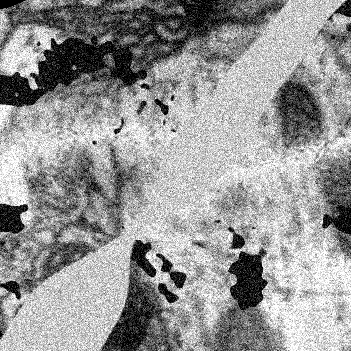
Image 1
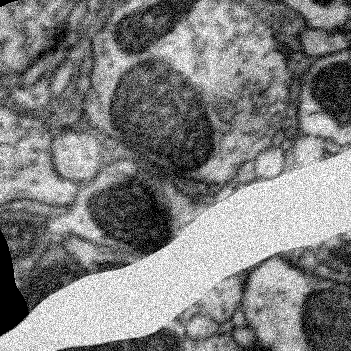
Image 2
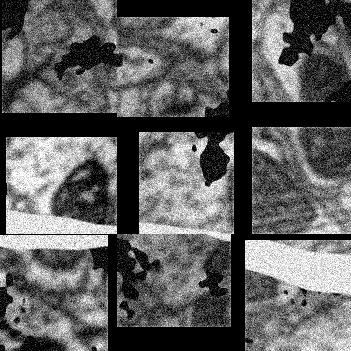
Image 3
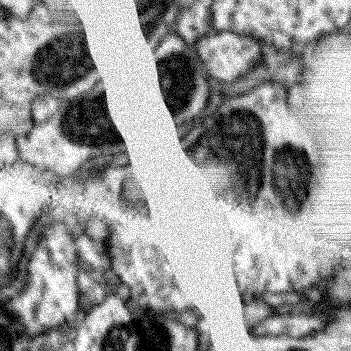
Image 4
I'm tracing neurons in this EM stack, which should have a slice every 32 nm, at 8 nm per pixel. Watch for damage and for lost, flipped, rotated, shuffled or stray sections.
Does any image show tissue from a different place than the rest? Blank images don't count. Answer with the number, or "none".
1

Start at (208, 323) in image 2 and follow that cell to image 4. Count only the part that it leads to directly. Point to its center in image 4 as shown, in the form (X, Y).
(45, 107)

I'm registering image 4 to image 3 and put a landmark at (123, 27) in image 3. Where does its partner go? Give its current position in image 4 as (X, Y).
(10, 273)

